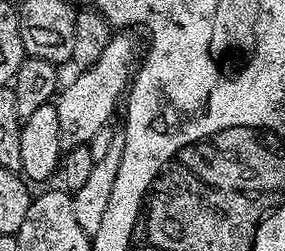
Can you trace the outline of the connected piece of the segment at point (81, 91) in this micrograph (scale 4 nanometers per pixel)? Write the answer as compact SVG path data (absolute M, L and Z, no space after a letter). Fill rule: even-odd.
M113 35L112 41L102 50L98 62L77 71L76 77L59 89L54 103L58 110L58 134L61 149L77 148L88 145L98 134L98 130L109 127L112 115L116 112L116 103L121 103L126 87L130 82L132 59L136 56L136 44L128 36ZM128 67L129 72L128 72Z

